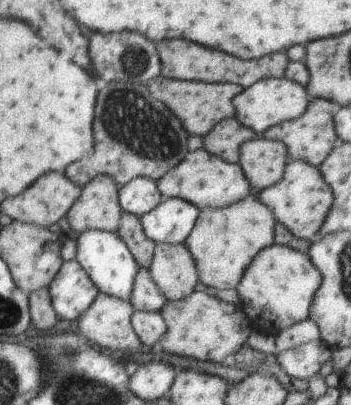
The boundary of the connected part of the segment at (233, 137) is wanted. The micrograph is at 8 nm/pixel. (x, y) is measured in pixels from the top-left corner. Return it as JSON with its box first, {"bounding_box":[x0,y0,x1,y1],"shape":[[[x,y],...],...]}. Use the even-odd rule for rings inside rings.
{"bounding_box":[202,117,262,163],"shape":[[[235,117],[227,118],[222,119],[212,128],[209,134],[203,136],[202,147],[210,154],[215,154],[228,162],[235,163],[240,158],[240,147],[259,137],[262,137],[262,135],[256,134]]]}

